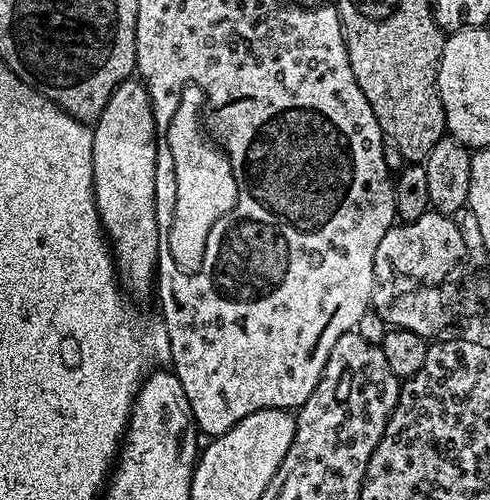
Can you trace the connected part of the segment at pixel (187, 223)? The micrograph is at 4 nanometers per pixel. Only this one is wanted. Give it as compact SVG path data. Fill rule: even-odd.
M189 83L181 91L180 103L168 127L168 145L176 177L176 209L169 229L172 259L186 272L199 272L204 263L208 233L216 221L230 212L238 199L235 173L230 159L202 133L199 111L205 108L202 87Z

